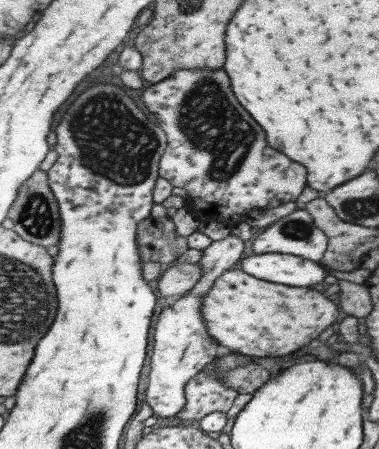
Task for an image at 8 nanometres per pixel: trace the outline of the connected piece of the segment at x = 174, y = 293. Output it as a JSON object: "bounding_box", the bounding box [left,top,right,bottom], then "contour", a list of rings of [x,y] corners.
{"bounding_box":[157,262,203,301],"contour":[[[201,262],[173,263],[167,267],[157,282],[162,298],[168,301],[178,300],[190,292],[203,275]]]}

